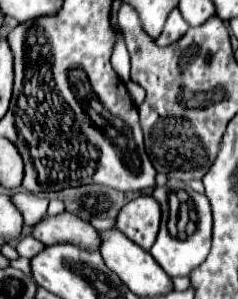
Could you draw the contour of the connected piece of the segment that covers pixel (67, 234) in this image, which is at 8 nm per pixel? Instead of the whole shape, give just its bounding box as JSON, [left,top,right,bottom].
[33,212,101,250]

